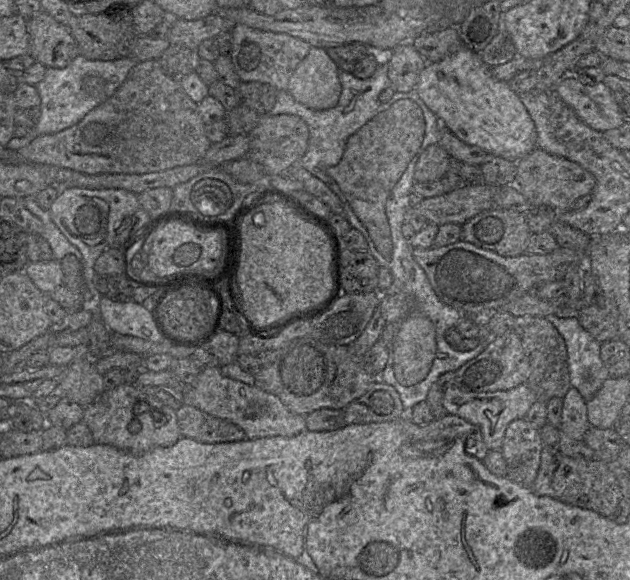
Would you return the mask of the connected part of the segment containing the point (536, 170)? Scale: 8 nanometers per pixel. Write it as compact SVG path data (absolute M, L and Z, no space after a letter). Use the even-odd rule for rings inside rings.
M535 148L516 162L513 185L534 207L552 208L561 213L570 210L577 199L590 195L596 185L596 180L579 164Z

